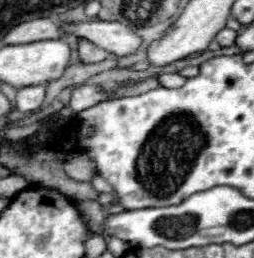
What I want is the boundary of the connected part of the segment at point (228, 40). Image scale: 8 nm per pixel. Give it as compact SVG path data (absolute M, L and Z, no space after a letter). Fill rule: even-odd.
M221 29L217 35L215 35L215 41L221 45L221 47L231 47L235 43L235 37L237 37L237 31L233 29Z

